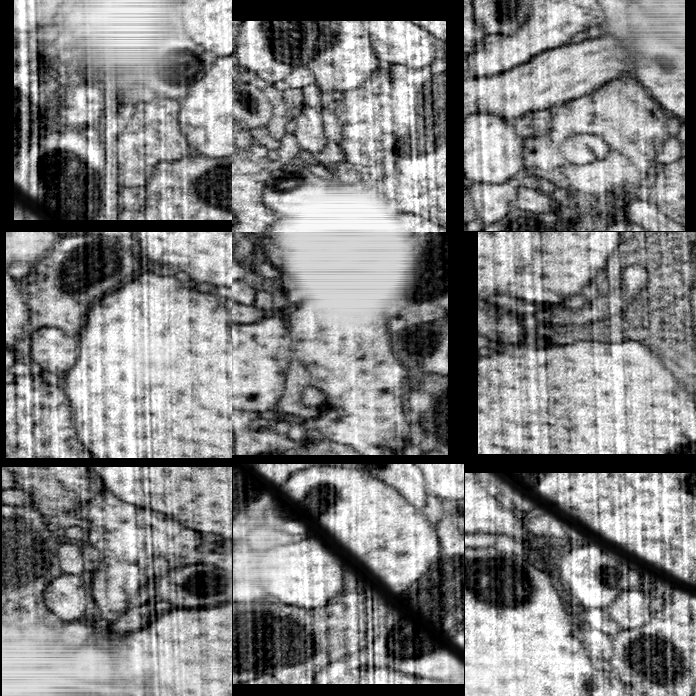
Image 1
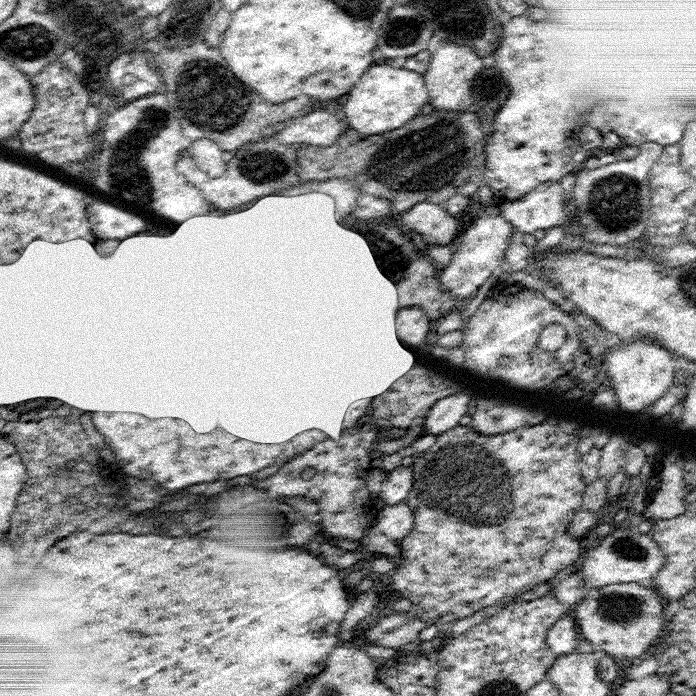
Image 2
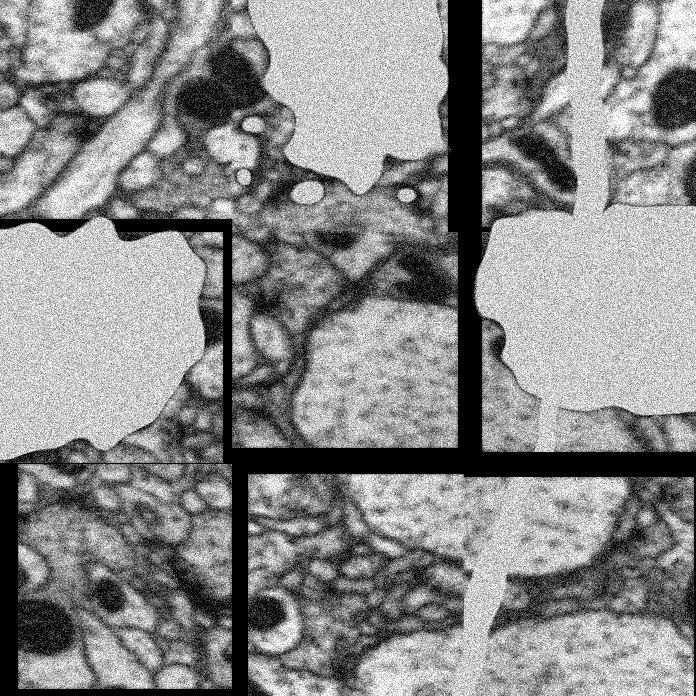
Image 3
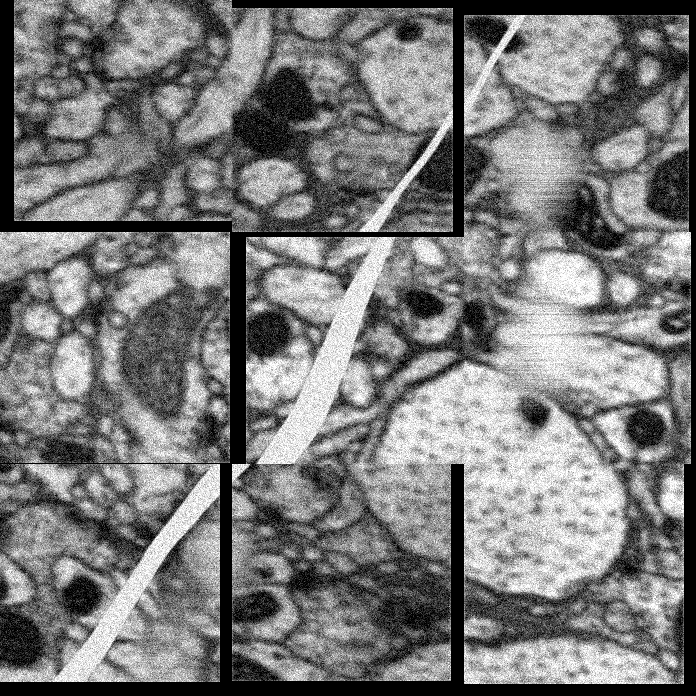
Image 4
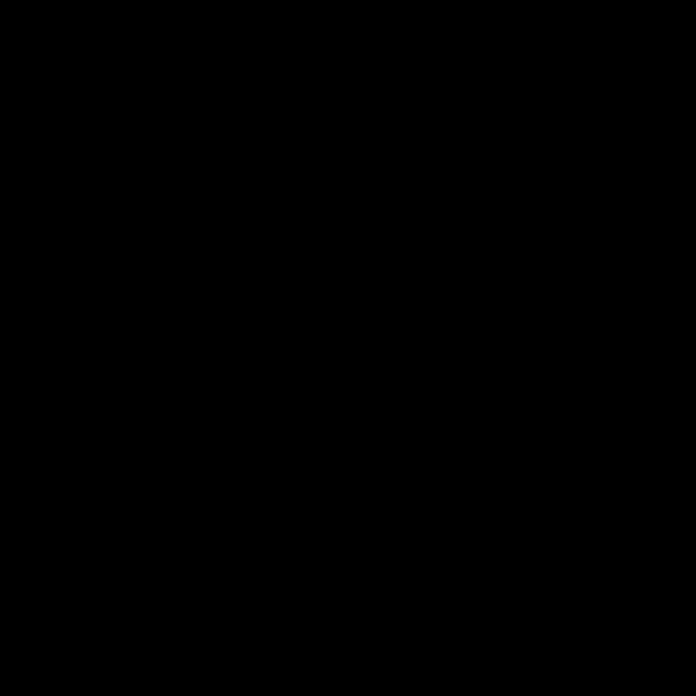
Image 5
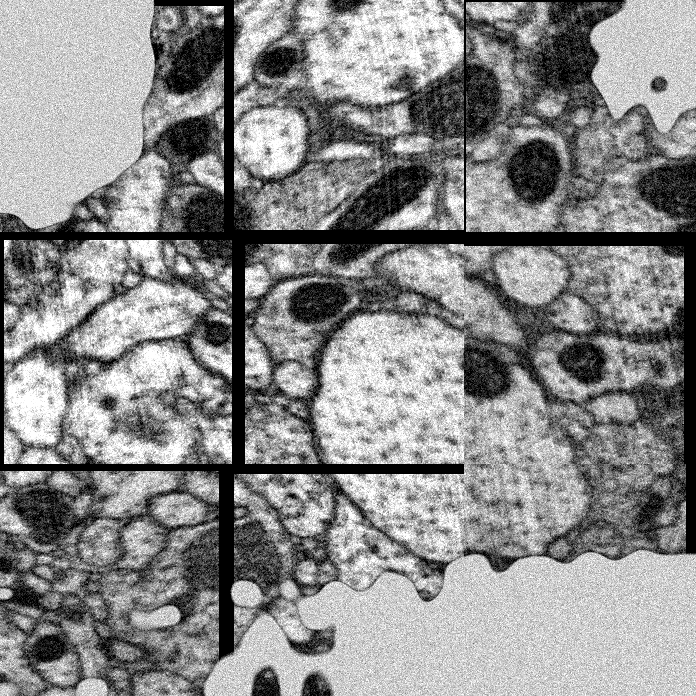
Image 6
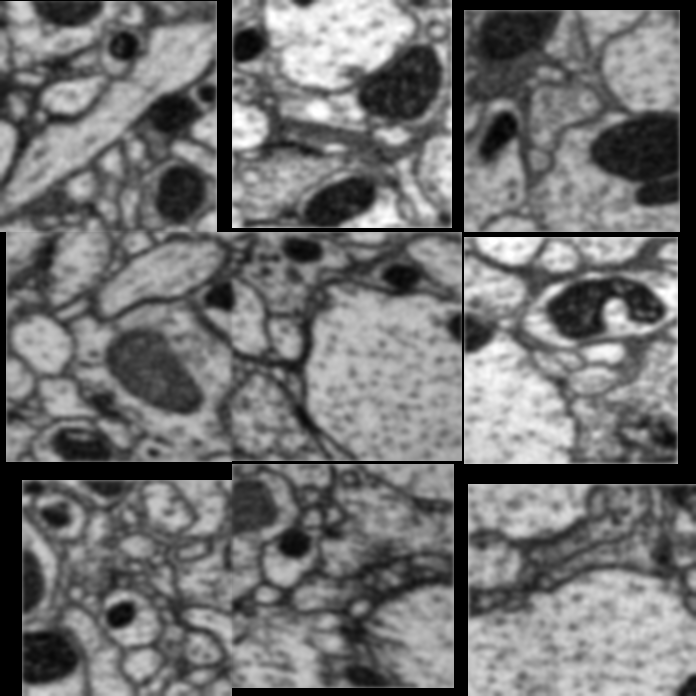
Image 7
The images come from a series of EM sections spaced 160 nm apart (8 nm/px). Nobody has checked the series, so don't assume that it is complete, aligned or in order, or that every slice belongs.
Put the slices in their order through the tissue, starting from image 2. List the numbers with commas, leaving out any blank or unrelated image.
2, 1, 6, 7, 3, 4

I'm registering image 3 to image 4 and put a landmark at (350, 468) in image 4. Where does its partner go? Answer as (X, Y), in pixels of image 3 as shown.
(310, 434)

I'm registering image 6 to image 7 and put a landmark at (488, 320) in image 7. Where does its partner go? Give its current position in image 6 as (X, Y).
(506, 358)

